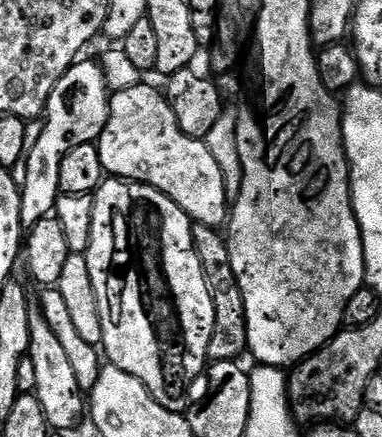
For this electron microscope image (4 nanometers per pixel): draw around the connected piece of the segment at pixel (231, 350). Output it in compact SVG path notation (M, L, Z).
M194 223L193 228L194 248L200 257L200 265L204 269L204 277L214 310L212 337L208 341L208 356L216 363L241 360L243 358L241 355L245 356L248 351L248 321L244 313L244 293L240 293L240 281L236 281L236 273L232 273L230 244L217 227Z

